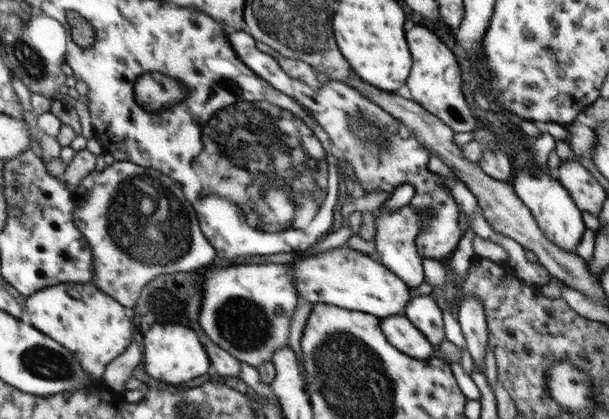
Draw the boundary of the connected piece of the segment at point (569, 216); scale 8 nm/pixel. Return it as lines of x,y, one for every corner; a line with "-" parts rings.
523,169
519,170
515,176
512,186
519,199
531,210
532,216
545,237
557,247
576,253
577,245
586,227
583,223
582,211
575,205
573,198
561,182
538,169

